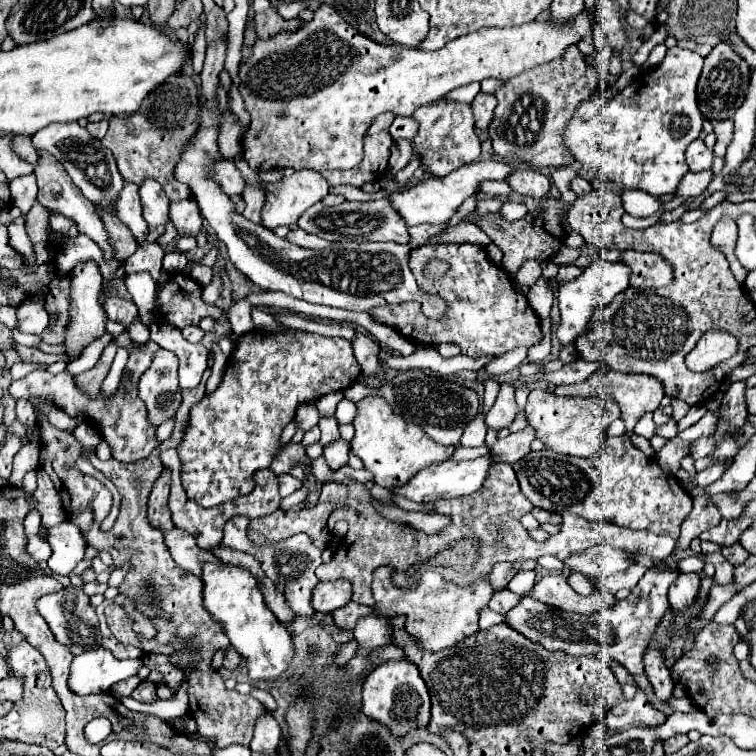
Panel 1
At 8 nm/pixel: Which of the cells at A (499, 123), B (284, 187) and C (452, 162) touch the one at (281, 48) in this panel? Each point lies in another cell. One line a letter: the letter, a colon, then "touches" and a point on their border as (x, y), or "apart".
A: touches (540, 64)
B: touches (310, 169)
C: touches (425, 104)

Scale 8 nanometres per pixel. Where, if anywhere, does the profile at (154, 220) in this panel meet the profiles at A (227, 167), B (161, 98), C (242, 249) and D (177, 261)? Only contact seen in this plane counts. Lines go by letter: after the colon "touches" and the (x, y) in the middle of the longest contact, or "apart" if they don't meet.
A: apart
B: touches (159, 184)
C: apart
D: apart

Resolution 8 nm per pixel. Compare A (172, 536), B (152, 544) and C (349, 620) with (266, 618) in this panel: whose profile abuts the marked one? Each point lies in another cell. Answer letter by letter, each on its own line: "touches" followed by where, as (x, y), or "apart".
A: touches (204, 564)
B: touches (207, 609)
C: apart

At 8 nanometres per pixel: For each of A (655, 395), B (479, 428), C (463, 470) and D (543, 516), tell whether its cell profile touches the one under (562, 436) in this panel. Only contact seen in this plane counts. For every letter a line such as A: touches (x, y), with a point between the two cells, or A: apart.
A: touches (607, 397)
B: apart
C: apart
D: apart

